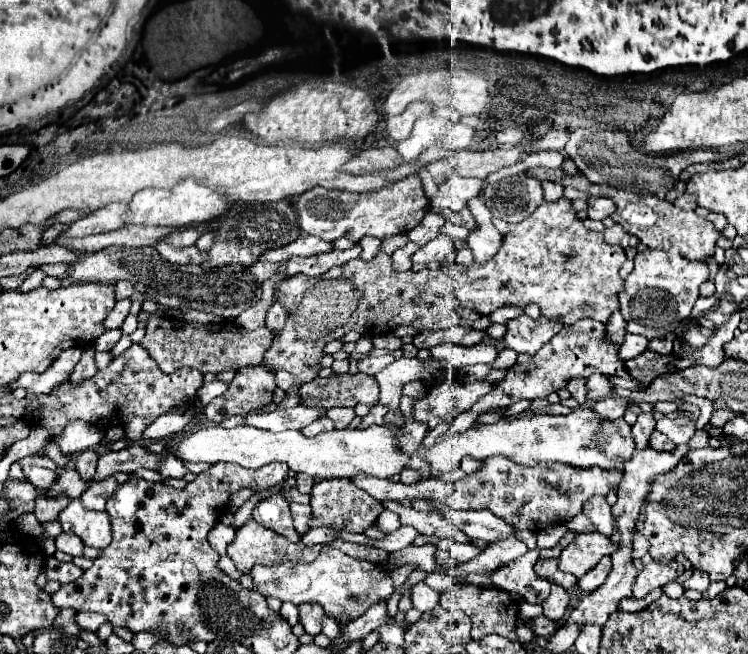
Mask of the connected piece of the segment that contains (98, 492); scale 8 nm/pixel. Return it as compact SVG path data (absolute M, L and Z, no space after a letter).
M106 477L104 481L94 483L92 487L88 487L82 495L82 503L86 509L94 509L94 511L104 511L106 501L112 497L114 489L118 487L118 481L114 477Z

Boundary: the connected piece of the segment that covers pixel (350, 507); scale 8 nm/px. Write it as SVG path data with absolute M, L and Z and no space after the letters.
M332 479L332 481L318 481L312 489L312 499L310 499L312 511L314 511L314 519L312 519L312 527L322 527L322 525L338 525L346 531L352 533L364 533L366 527L370 527L380 511L382 511L382 503L368 497L362 489L358 489L352 481L348 479Z

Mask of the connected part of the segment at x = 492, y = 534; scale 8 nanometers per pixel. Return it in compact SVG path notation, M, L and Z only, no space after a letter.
M440 501L430 503L444 513L446 519L450 519L460 531L464 531L470 539L484 539L488 543L494 543L498 539L506 539L508 535L514 535L514 529L494 517L490 511L456 511L448 509L448 505L440 505Z

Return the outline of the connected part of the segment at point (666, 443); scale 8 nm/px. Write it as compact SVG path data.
M654 431L652 437L650 437L650 447L652 449L658 449L658 451L672 451L676 445L660 431Z

